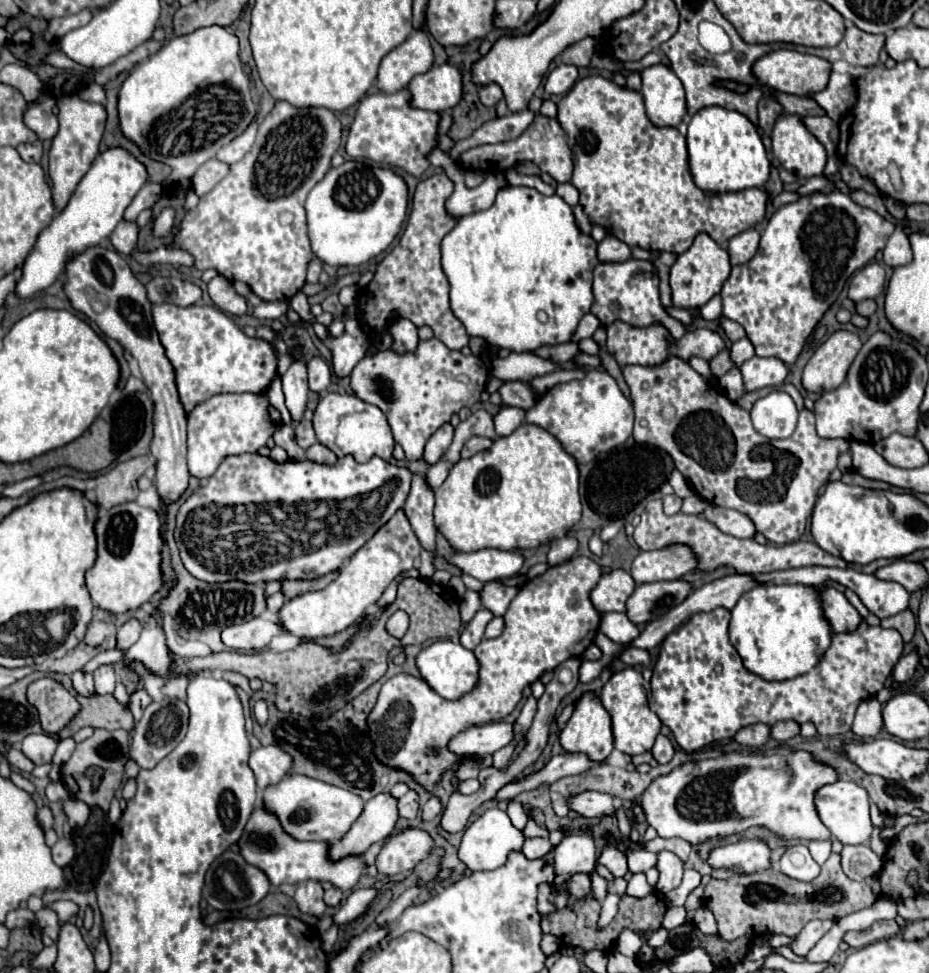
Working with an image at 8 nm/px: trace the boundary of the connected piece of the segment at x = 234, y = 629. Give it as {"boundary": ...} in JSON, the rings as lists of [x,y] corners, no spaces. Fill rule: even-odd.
{"boundary":[[[253,618],[243,624],[233,624],[221,630],[221,640],[227,648],[233,650],[261,650],[277,634],[283,634],[277,622]]]}

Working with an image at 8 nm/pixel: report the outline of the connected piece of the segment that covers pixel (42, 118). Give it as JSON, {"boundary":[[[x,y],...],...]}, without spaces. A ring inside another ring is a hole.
{"boundary":[[[43,94],[37,102],[29,104],[29,110],[25,112],[25,124],[41,138],[41,140],[53,140],[57,130],[59,130],[59,122],[57,116],[51,114],[51,108],[55,106],[55,98]]]}

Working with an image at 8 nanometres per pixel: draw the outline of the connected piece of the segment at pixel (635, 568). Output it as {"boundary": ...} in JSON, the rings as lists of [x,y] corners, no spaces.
{"boundary":[[[661,548],[655,552],[641,552],[633,560],[629,574],[637,584],[645,584],[677,580],[691,568],[695,568],[695,556],[691,556],[687,548]]]}

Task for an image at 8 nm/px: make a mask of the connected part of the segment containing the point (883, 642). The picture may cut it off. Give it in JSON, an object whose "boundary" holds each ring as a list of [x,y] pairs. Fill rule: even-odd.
{"boundary":[[[727,608],[693,614],[683,626],[665,636],[653,668],[649,708],[689,754],[713,742],[729,740],[741,728],[757,722],[771,726],[781,720],[813,722],[821,736],[847,734],[859,702],[873,698],[885,686],[887,676],[903,654],[903,638],[897,630],[863,622],[855,632],[833,634],[831,648],[805,676],[767,682],[743,668],[727,636],[729,618],[731,612]],[[717,664],[721,672],[715,672]]]}

